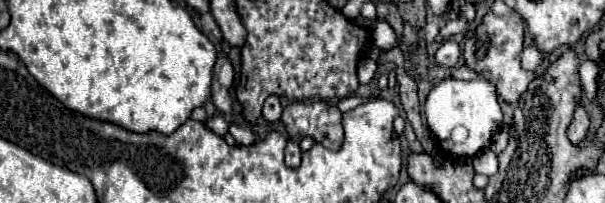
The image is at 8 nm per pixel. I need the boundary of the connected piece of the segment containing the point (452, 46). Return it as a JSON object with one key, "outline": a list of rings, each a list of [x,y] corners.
{"outline":[[[449,40],[449,42],[443,42],[443,44],[441,44],[441,48],[439,48],[437,54],[435,54],[435,60],[437,60],[437,64],[441,64],[441,66],[453,68],[453,66],[457,64],[459,56],[461,56],[459,44],[453,42],[453,40]]]}

